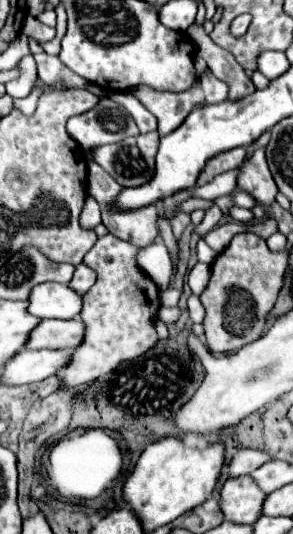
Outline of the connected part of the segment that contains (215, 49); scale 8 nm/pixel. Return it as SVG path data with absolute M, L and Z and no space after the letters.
M194 23L186 29L186 33L196 47L196 55L206 61L206 65L218 79L228 83L228 101L240 101L248 97L252 91L256 91L254 83L240 67L240 63L228 51L216 45L202 25Z

